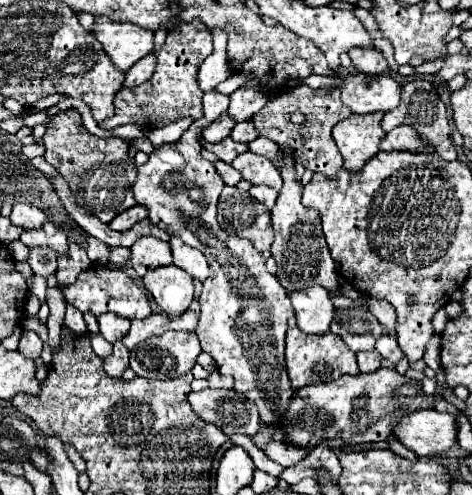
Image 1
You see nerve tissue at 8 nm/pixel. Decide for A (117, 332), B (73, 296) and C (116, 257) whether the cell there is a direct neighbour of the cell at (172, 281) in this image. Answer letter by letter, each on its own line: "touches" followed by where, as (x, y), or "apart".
A: apart
B: touches (147, 293)
C: apart

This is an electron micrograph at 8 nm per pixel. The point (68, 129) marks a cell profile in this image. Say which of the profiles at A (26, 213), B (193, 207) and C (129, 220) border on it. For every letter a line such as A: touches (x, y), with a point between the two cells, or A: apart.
A: apart
B: touches (132, 185)
C: touches (121, 212)

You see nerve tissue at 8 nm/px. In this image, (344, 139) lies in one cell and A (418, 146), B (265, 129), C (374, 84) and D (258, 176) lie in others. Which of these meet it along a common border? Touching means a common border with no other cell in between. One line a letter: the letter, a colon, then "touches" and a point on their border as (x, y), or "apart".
A: touches (381, 142)
B: touches (335, 141)
C: touches (368, 113)
D: apart

